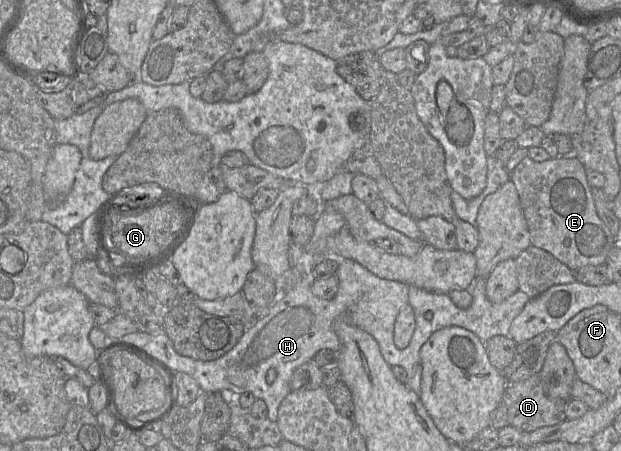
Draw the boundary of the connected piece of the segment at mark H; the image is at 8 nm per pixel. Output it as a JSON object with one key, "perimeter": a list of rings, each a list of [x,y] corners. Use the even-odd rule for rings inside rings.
{"perimeter":[[[340,259],[335,274],[339,279],[339,286],[336,295],[332,299],[319,298],[311,292],[310,285],[297,283],[283,298],[278,298],[273,303],[265,316],[252,324],[248,324],[243,336],[229,352],[213,361],[198,361],[178,354],[166,333],[148,334],[137,331],[125,335],[122,340],[141,347],[150,355],[161,360],[171,370],[190,375],[198,383],[202,392],[221,392],[228,389],[237,395],[245,392],[252,393],[256,399],[261,399],[266,403],[267,417],[271,421],[277,421],[279,406],[282,400],[291,392],[290,382],[294,371],[302,364],[311,361],[315,354],[322,349],[328,349],[336,353],[340,351],[341,343],[333,329],[335,320],[340,317],[346,317],[352,325],[373,336],[386,363],[390,367],[400,366],[404,368],[407,373],[405,385],[419,396],[422,377],[420,349],[434,332],[449,326],[462,327],[473,332],[483,342],[487,342],[494,336],[509,336],[512,321],[521,313],[530,300],[527,294],[518,290],[504,301],[492,303],[486,295],[487,278],[476,275],[467,289],[473,297],[473,302],[469,308],[461,309],[452,302],[448,294],[409,286],[399,281],[382,279],[351,259]],[[406,304],[410,304],[414,311],[416,325],[409,345],[404,349],[398,349],[393,338],[394,324],[400,310]],[[269,369],[276,370],[276,378],[272,383],[266,381],[266,374]]]}

